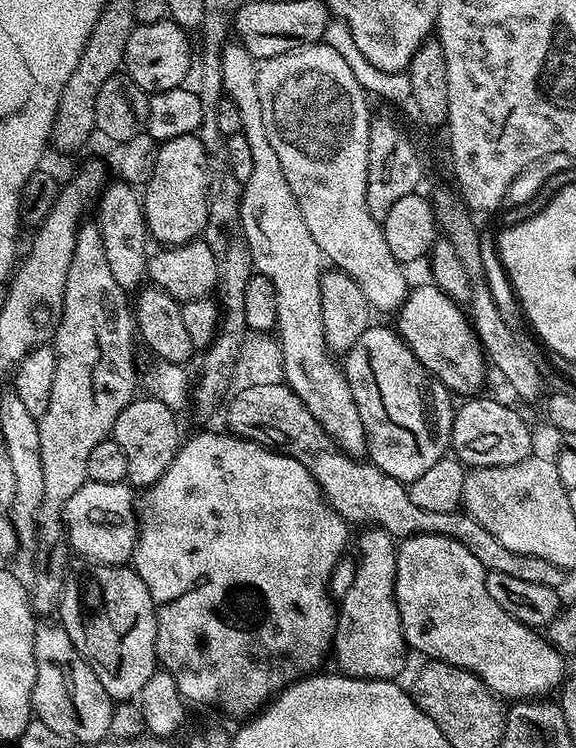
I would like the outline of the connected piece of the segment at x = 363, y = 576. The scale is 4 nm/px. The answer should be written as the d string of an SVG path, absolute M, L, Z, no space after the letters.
M365 527L360 537L355 537L354 548L360 551L360 556L355 561L356 577L354 586L346 590L338 604L336 617L336 635L334 637L334 656L336 652L336 664L345 676L352 676L355 680L390 680L395 681L396 675L404 668L404 631L402 630L402 618L398 614L398 602L396 601L396 550L397 541L381 528Z

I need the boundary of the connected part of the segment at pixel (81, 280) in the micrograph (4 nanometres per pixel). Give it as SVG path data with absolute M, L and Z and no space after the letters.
M96 222L81 223L76 232L74 258L70 262L70 274L66 274L66 294L62 306L62 318L54 333L56 349L56 369L54 386L50 386L50 406L46 414L39 416L40 441L42 442L42 478L46 482L44 501L40 511L40 531L38 540L48 548L63 541L66 529L62 519L66 502L74 498L76 491L88 480L87 459L94 446L112 435L118 414L137 395L136 364L132 361L132 334L134 338L134 312L130 307L130 296L114 278L110 263L103 249L100 226Z

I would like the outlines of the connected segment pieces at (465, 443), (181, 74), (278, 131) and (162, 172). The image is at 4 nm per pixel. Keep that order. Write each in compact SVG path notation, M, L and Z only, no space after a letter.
M468 398L455 409L452 417L451 451L455 459L469 469L510 466L533 455L532 432L528 424L512 408L496 400Z
M171 18L153 24L136 24L126 42L123 67L126 75L146 93L174 90L189 79L194 68L192 48L188 45L189 33Z
M326 43L304 44L300 48L295 48L292 52L278 54L274 58L263 61L257 67L258 74L258 94L262 102L262 122L266 122L266 138L270 138L270 146L274 146L274 151L278 153L278 162L282 162L282 174L286 174L286 182L290 182L290 190L294 190L294 198L298 198L298 206L302 210L302 218L306 218L306 227L310 230L310 235L314 237L314 242L318 242L320 255L325 261L331 262L341 272L345 272L358 284L358 287L365 294L371 307L378 313L395 313L403 304L410 291L408 276L405 265L390 254L390 246L386 243L386 234L381 221L373 218L370 214L370 206L366 206L366 182L368 181L368 159L370 158L370 126L372 125L373 113L368 112L369 97L366 95L362 85L358 84L358 79L354 78L354 73L346 64L345 59L332 50Z
M199 135L170 138L157 147L154 174L142 188L148 235L160 246L188 244L203 237L208 212L207 152Z

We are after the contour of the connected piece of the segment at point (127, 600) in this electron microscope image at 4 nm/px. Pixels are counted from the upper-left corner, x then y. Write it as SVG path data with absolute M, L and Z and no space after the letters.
M80 562L77 568L69 570L68 577L66 575L63 577L62 591L58 605L58 623L61 628L66 630L66 634L70 634L70 642L74 642L76 649L86 657L88 665L94 670L94 674L98 674L98 682L102 682L102 686L106 686L106 690L111 694L113 701L119 702L139 697L142 686L146 686L150 674L154 674L158 670L158 661L156 659L156 609L156 603L152 601L152 595L146 586L146 582L142 582L142 578L136 572L135 568L131 566Z

